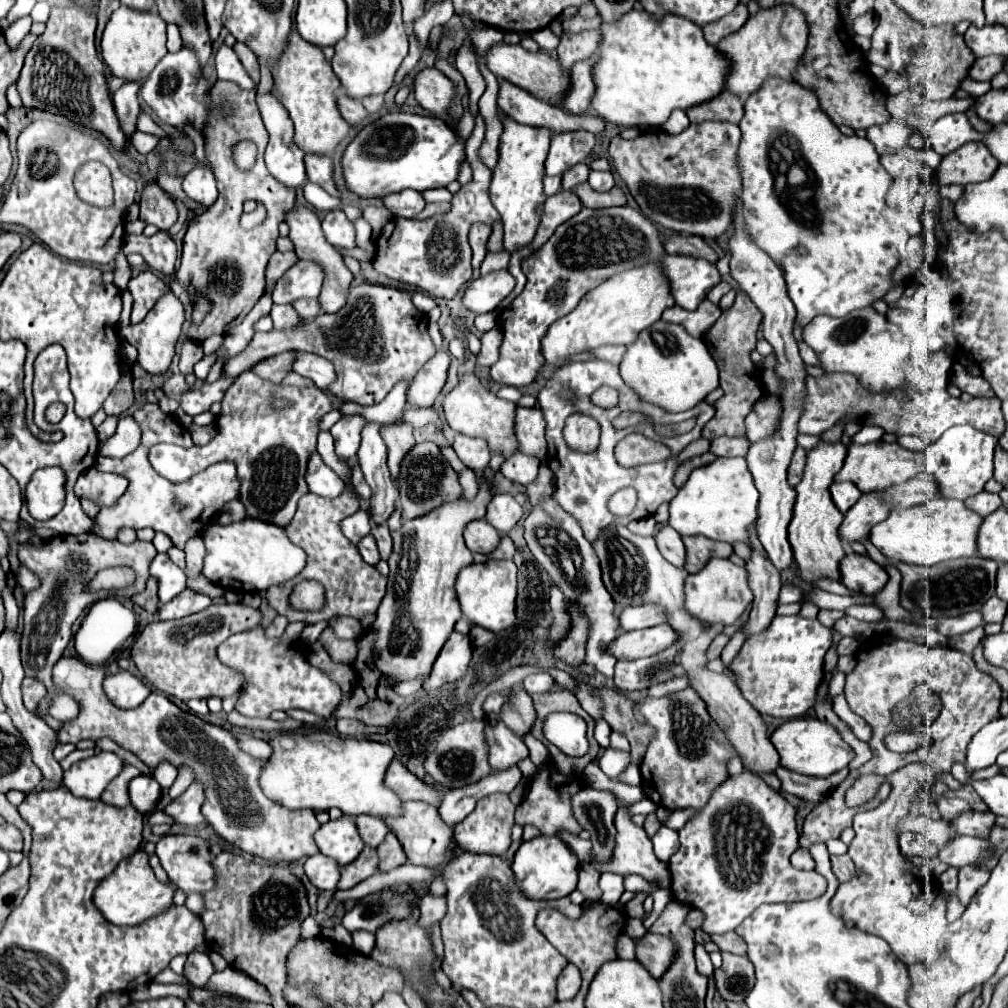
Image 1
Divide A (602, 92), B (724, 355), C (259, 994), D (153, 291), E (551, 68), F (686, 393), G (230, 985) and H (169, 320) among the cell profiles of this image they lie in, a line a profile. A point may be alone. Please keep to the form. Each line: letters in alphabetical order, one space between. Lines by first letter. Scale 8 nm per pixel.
A
B
C G
D
E
F
H

